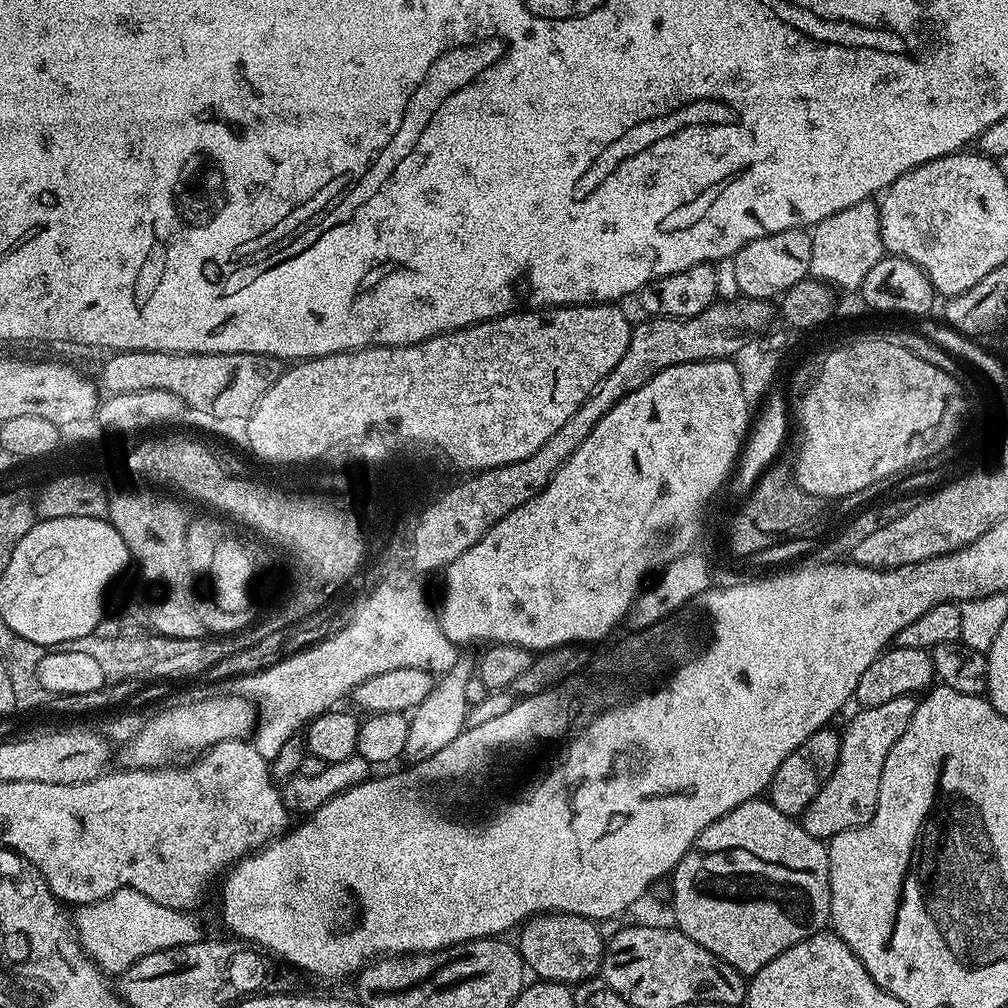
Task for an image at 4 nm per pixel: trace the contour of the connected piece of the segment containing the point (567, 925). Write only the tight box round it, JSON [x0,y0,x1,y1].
[518,912,606,986]

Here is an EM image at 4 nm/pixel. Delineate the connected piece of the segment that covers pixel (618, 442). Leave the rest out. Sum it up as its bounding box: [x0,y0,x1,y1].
[438,359,750,654]

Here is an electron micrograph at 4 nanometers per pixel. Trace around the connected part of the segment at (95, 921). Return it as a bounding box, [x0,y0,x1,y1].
[74,888,205,974]

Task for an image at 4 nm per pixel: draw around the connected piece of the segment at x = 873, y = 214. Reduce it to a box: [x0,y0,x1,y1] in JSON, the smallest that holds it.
[810,199,884,293]

